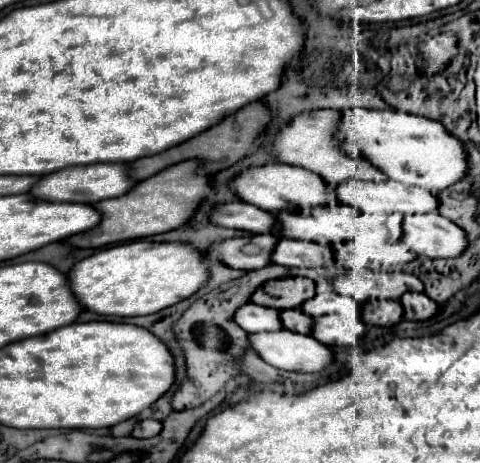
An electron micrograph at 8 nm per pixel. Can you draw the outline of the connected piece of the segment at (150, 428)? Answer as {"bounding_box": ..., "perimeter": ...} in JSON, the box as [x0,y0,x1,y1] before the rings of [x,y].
{"bounding_box":[131,419,161,439],"perimeter":[[[143,419],[143,421],[139,421],[139,423],[133,427],[131,435],[145,439],[145,437],[157,435],[159,431],[161,431],[161,423],[159,423],[159,421],[155,421],[155,419]]]}

